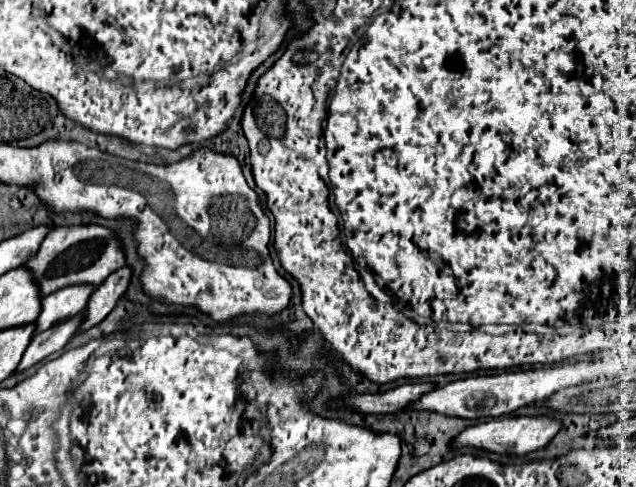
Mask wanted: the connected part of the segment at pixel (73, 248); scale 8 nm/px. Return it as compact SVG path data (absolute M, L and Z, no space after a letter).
M99 225L81 227L55 227L43 239L35 257L31 257L23 267L33 273L35 283L39 283L41 297L69 287L69 285L101 285L113 271L125 265L125 257L115 233Z

